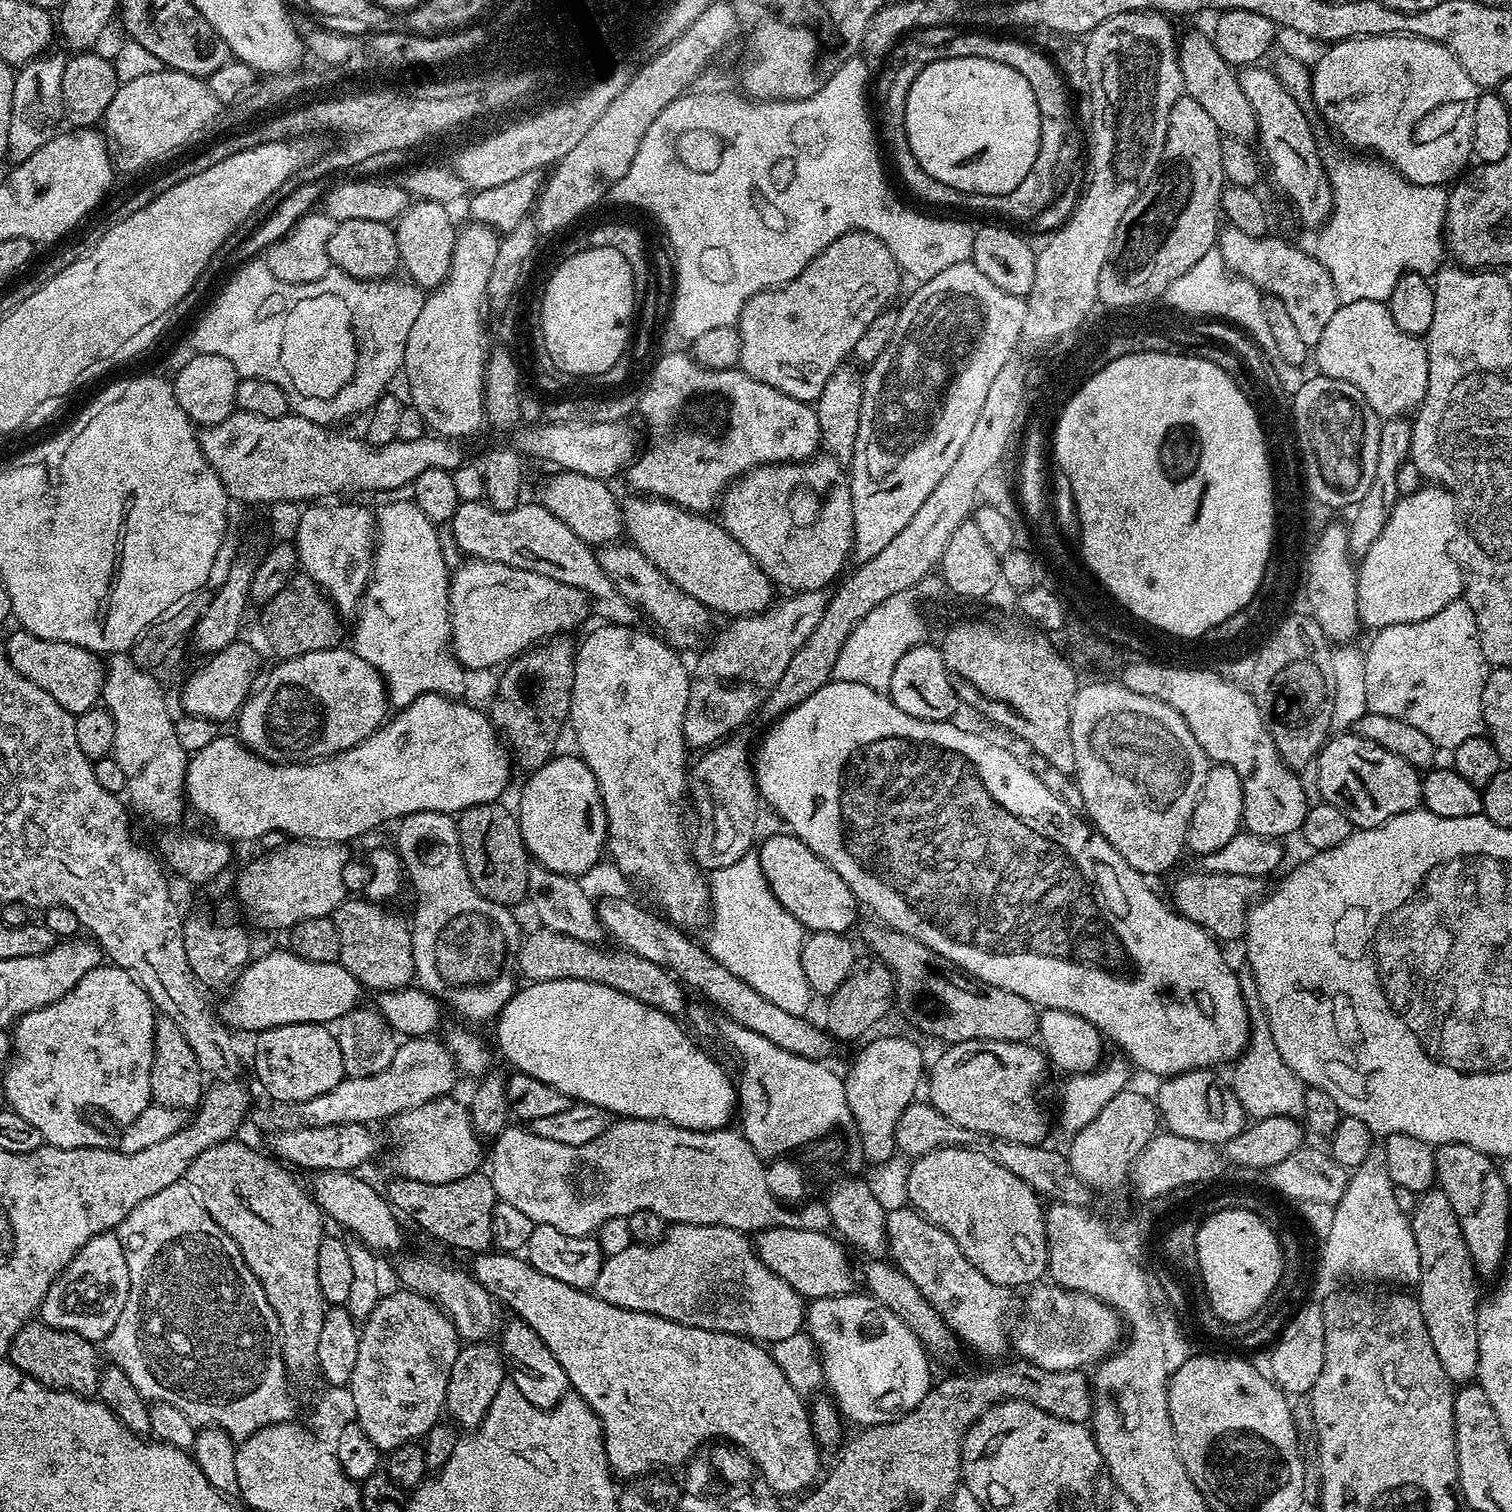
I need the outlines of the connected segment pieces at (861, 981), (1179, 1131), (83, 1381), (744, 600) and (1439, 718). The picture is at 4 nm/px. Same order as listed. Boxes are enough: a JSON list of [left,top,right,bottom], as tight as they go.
[[826,954,896,1041],[1154,1068,1250,1146],[7,1318,102,1396],[620,494,774,618],[1365,598,1490,750]]

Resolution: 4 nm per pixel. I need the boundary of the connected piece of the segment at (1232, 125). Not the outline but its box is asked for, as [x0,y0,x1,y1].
[1178,32,1258,142]

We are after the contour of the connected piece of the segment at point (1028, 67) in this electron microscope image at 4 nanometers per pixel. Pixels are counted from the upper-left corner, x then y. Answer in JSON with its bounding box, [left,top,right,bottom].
[991,38,1070,222]

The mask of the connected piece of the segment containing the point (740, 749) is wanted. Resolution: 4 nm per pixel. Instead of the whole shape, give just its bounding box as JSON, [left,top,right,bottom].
[690,738,762,870]

